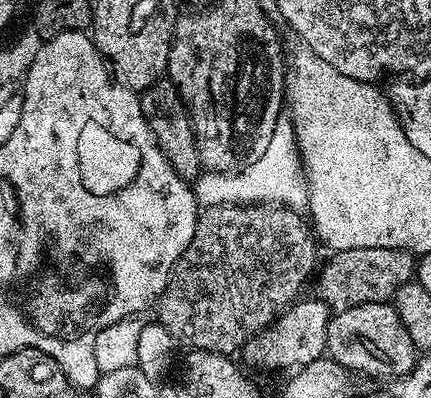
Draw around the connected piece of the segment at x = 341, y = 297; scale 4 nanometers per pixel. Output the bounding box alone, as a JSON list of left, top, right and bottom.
[316,247,415,313]

